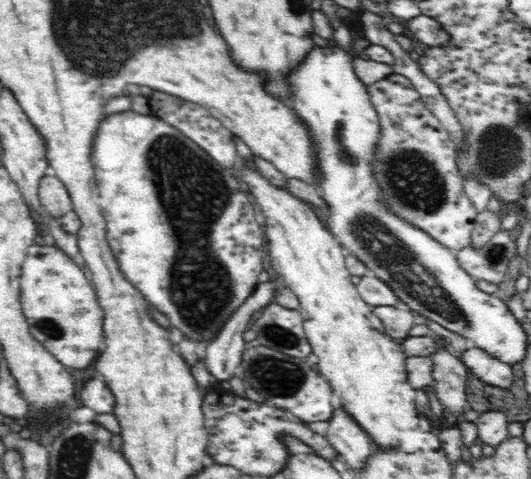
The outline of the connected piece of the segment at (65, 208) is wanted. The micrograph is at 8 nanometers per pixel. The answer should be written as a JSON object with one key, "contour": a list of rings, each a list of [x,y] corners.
{"contour":[[[45,175],[41,179],[38,195],[44,210],[57,218],[74,210],[67,187],[56,176]]]}

